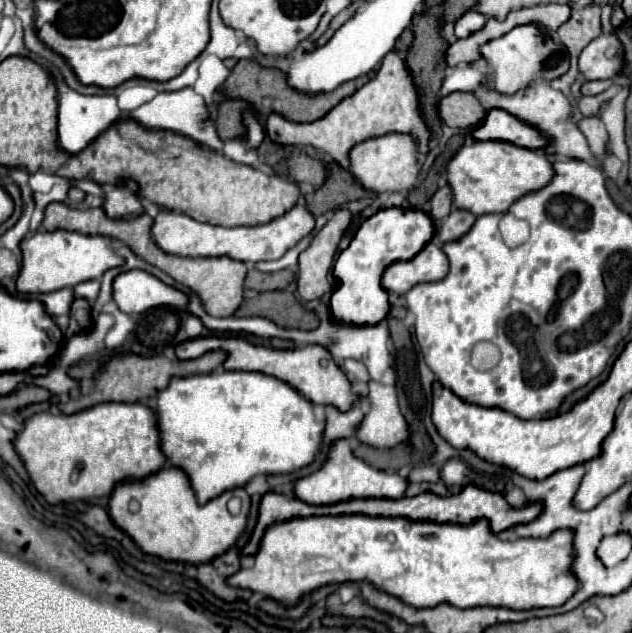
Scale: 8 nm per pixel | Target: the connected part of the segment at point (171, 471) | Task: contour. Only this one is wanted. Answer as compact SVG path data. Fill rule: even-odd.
M166 466L146 476L144 480L124 480L116 484L108 502L108 514L114 526L124 530L140 546L142 552L188 564L204 564L224 554L242 534L248 510L250 498L244 488L228 490L200 506L186 474L172 466ZM234 496L242 500L242 512L236 516L232 516L226 506Z

